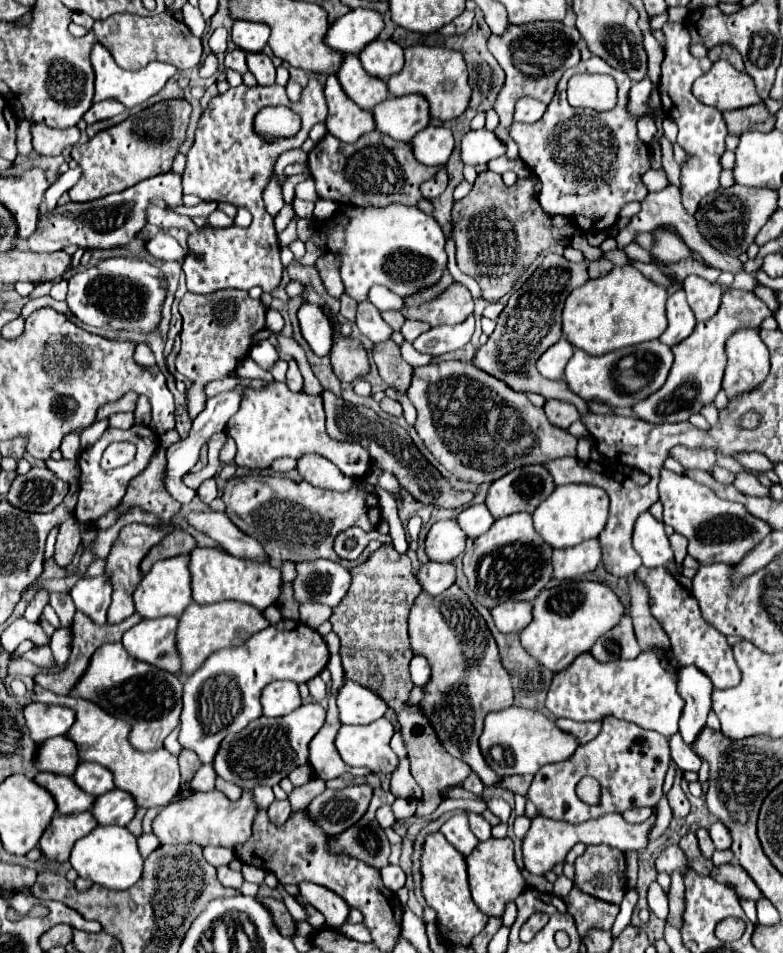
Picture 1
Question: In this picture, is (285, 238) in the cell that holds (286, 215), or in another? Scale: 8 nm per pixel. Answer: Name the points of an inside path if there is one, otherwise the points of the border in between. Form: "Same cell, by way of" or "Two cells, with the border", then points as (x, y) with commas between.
Two cells, with the border (277, 233), (283, 232), (288, 227), (290, 222), (292, 222), (292, 220), (294, 220), (294, 218), (296, 218), (297, 216)

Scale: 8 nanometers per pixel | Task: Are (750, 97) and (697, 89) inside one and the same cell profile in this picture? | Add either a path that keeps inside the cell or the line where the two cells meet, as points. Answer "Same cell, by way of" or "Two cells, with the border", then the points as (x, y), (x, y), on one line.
Same cell, by way of (720, 87)

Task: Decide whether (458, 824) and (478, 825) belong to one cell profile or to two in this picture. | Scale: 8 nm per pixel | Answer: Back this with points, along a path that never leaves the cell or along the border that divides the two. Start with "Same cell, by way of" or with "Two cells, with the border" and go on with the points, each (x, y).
Two cells, with the border (465, 812), (469, 820), (470, 830), (474, 833), (474, 836), (478, 838), (479, 842)

